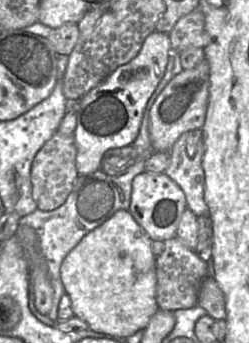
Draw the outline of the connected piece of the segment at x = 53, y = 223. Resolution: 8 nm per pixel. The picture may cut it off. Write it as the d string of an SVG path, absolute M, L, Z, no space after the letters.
M170 52L164 76L146 104L138 136L131 144L138 151L138 160L135 164L126 173L117 176L108 175L102 170L88 175L79 175L71 192L61 206L50 211L43 211L37 208L19 220L19 225L32 227L39 236L41 252L46 260L50 282L54 290L52 307L47 315L55 322L58 321L60 298L66 293L60 276L62 261L86 234L102 225L116 211L129 210L133 179L145 171L145 163L154 151L149 134L149 112L158 95L174 77L172 69L176 54L179 55L178 52Z

